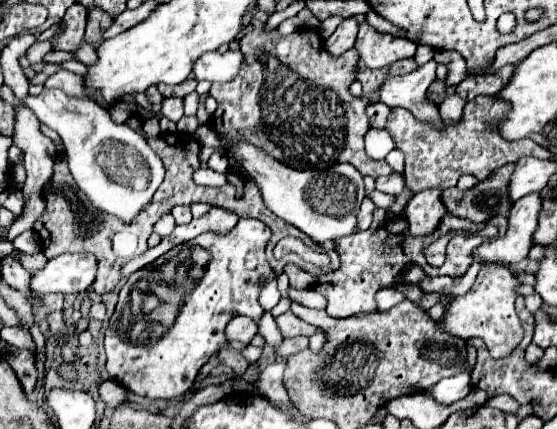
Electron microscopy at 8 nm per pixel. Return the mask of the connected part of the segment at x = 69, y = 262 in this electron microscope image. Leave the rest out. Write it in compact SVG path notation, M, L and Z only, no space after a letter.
M63 253L47 261L47 265L39 271L31 273L29 289L33 295L45 295L45 293L83 293L91 287L97 273L97 261L91 253Z

